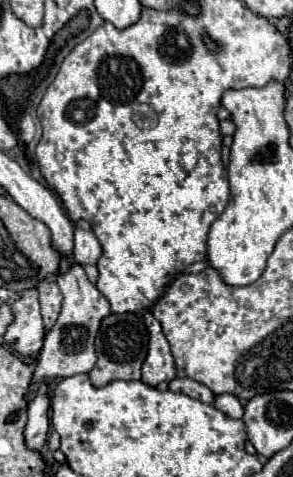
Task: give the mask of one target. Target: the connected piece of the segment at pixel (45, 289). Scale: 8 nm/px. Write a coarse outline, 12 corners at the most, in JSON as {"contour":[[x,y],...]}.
{"contour":[[43,279],[39,301],[45,329],[51,329],[61,309],[55,281]]}

